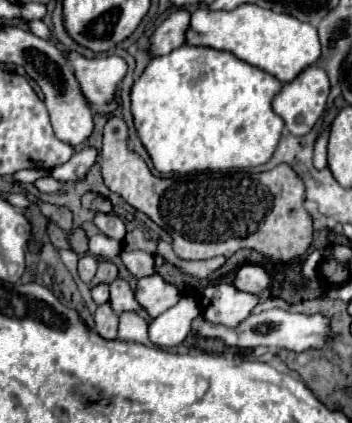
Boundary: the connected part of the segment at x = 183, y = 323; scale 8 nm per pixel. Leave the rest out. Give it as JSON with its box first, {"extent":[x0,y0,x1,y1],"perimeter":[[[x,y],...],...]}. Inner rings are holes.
{"extent":[150,296,200,346],"perimeter":[[[182,296],[176,306],[150,322],[150,340],[158,346],[178,346],[190,334],[190,324],[198,314],[200,302],[194,296]]]}

